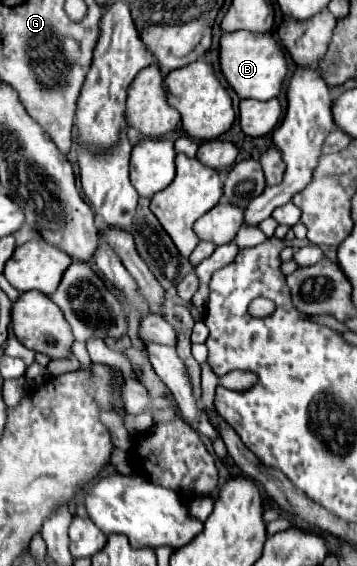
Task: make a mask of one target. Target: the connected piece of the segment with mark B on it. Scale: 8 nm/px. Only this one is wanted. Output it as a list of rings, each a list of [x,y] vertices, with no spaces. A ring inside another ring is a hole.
[[[230,32],[220,38],[220,70],[226,82],[234,88],[240,98],[254,100],[270,100],[276,98],[282,82],[286,78],[286,60],[270,34],[254,34],[254,32]]]

